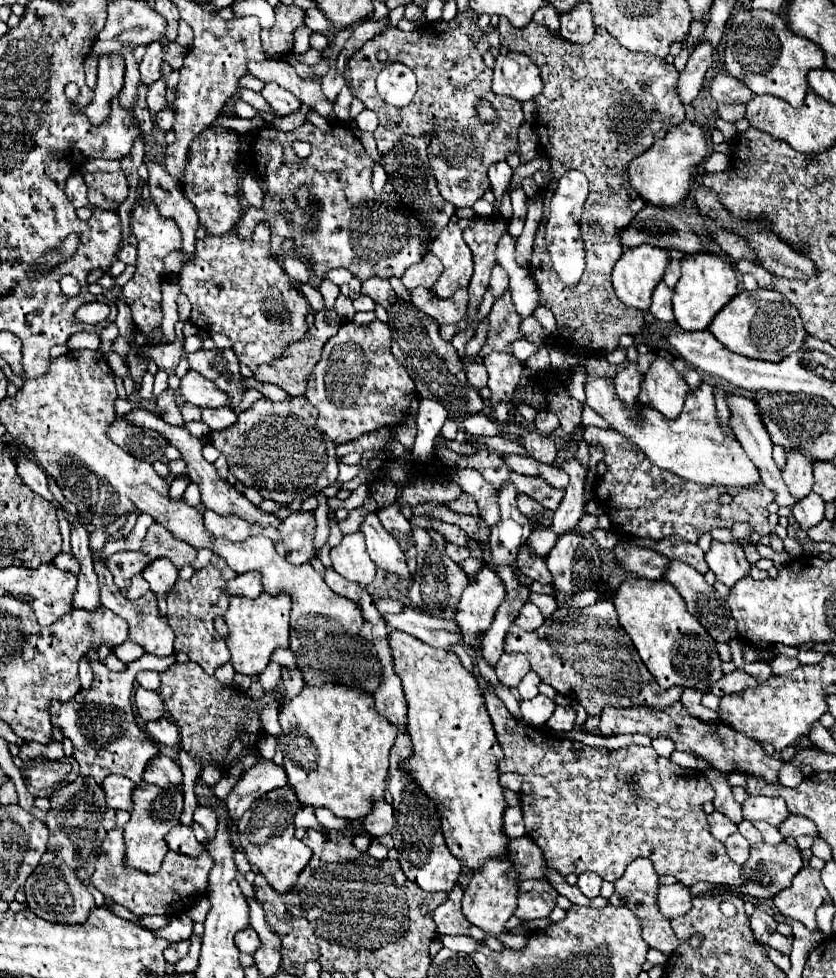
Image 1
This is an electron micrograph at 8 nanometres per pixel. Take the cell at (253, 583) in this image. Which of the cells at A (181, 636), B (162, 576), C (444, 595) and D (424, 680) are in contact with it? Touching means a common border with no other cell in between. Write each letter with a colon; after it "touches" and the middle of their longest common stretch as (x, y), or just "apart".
A: touches (225, 586)
B: apart
C: apart
D: apart

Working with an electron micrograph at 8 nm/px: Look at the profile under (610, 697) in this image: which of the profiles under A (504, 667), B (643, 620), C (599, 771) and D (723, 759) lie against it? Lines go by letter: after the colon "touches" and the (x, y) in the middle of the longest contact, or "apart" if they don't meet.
A: touches (522, 654)
B: touches (638, 652)
C: apart
D: touches (638, 705)

